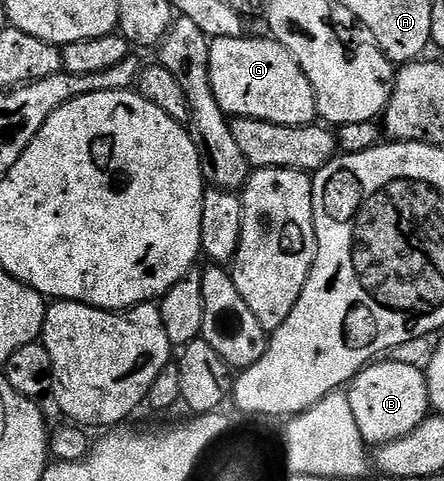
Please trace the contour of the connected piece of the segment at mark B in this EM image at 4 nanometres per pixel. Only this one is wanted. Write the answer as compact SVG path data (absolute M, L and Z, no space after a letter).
M384 358L363 368L347 385L350 410L354 414L354 422L358 422L358 430L365 444L389 444L410 434L410 430L428 419L428 377L423 367L416 367L415 363Z

